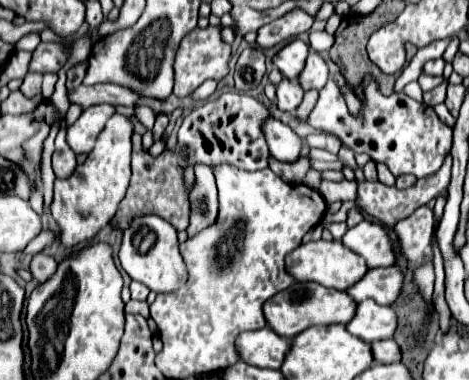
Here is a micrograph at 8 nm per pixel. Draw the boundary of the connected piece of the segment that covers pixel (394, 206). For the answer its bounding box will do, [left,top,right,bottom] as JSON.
[357,155,451,227]

